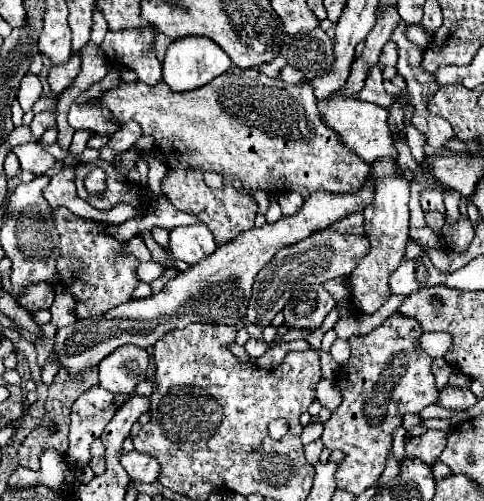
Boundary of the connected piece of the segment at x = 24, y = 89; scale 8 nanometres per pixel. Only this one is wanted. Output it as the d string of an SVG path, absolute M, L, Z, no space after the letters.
M26 74L20 82L17 101L24 113L31 111L42 95L42 84L37 75Z

